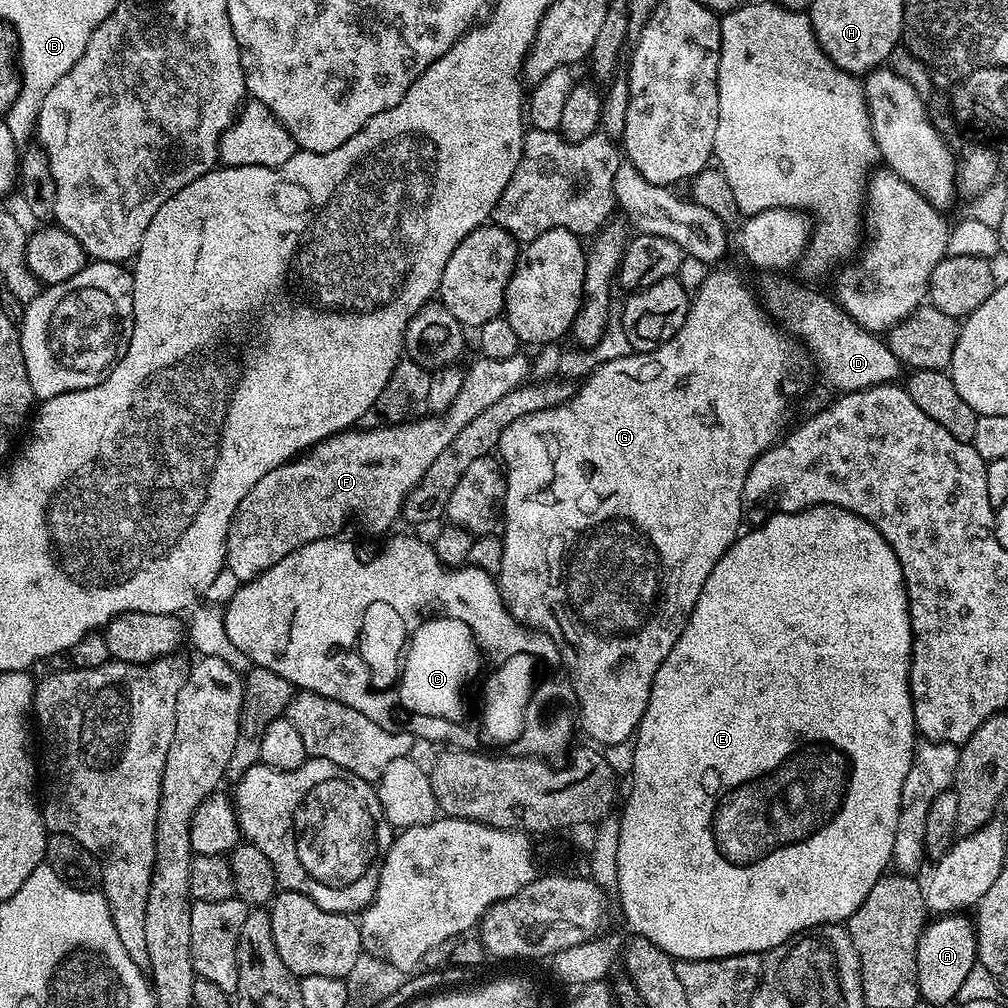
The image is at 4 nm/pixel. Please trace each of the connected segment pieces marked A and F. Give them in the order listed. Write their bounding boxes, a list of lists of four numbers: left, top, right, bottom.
[[918,914,977,1006],[224,351,530,582]]

